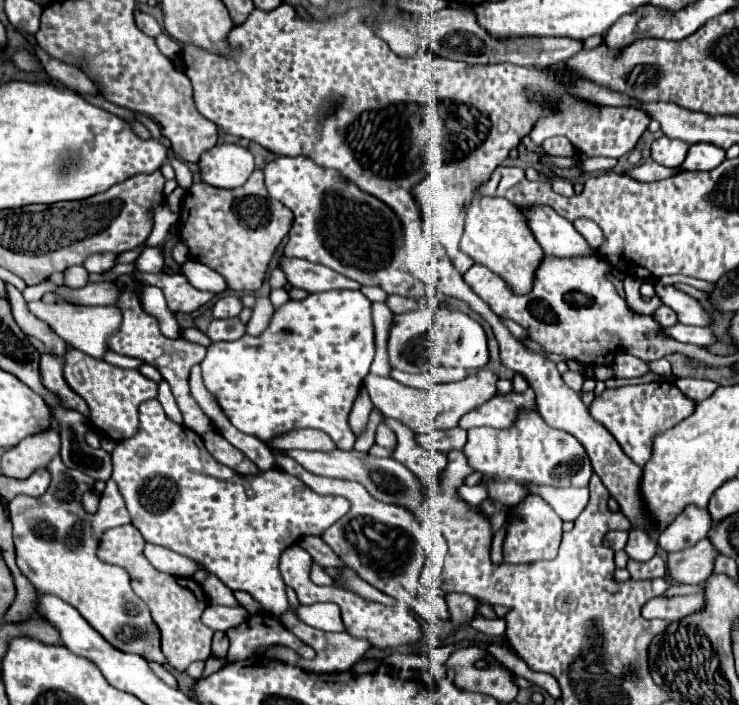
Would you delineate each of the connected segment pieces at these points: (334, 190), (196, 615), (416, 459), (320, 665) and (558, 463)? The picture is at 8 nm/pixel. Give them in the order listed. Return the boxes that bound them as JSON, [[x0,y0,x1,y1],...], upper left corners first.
[[263,157,425,299],[97,523,213,671],[385,417,447,495],[303,631,367,673],[465,411,593,507]]

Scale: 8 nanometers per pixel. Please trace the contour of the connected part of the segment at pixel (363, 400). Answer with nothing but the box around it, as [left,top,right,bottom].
[349,387,373,437]

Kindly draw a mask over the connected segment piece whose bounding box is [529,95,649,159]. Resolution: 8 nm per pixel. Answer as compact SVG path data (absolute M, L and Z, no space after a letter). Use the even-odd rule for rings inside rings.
M561 97L559 103L559 113L551 115L551 117L543 117L541 123L535 123L535 129L531 131L531 141L535 145L541 145L545 139L555 137L555 135L563 135L567 137L573 147L581 153L585 153L587 157L595 157L595 155L603 155L603 157L621 157L625 153L629 153L637 139L641 137L641 133L647 129L649 125L649 117L643 115L643 111L639 109L609 109L603 107L599 111L587 107L585 103L573 99L573 97Z

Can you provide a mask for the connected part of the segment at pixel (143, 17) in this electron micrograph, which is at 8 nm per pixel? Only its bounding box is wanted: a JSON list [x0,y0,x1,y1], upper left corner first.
[135,13,161,37]

